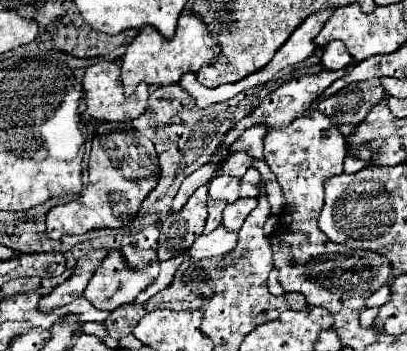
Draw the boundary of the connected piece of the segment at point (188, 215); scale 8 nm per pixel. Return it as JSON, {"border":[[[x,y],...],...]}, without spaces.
{"border":[[[199,187],[191,199],[183,205],[183,209],[175,215],[169,215],[161,223],[161,235],[159,235],[159,259],[171,259],[185,249],[189,249],[191,241],[201,235],[205,219],[207,219],[207,195],[209,187]]]}

